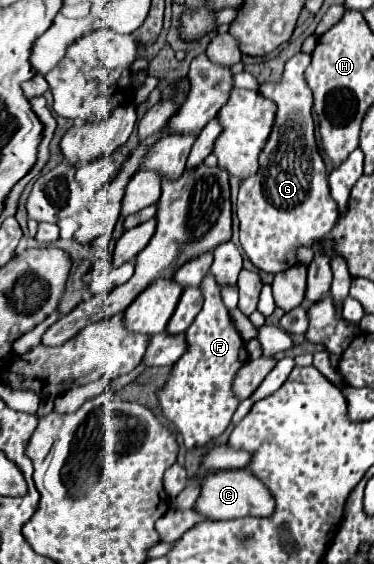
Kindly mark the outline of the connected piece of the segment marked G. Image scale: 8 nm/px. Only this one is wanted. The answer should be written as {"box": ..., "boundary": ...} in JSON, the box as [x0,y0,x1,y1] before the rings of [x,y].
{"box":[238,52,338,274],"boundary":[[[298,52],[286,62],[284,78],[280,82],[266,82],[259,86],[262,96],[276,102],[276,124],[272,136],[268,138],[268,146],[264,154],[260,154],[260,170],[256,176],[242,180],[240,194],[238,194],[238,220],[240,220],[240,244],[252,264],[264,272],[278,274],[296,264],[294,248],[298,244],[312,246],[316,240],[322,240],[334,226],[338,218],[336,202],[330,198],[328,178],[324,160],[316,148],[314,138],[314,120],[312,120],[312,92],[304,84],[304,70],[310,64],[310,54]]]}

